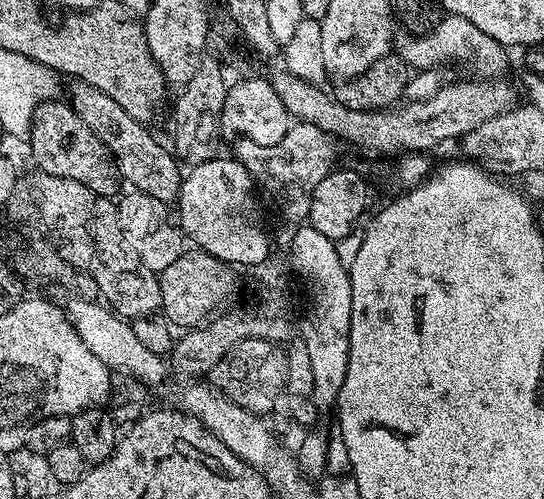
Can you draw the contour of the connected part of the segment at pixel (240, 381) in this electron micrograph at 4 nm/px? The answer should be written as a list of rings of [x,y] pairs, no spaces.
[[[246,338],[213,367],[209,382],[220,394],[233,400],[233,404],[245,408],[251,414],[267,416],[278,402],[280,405],[285,390],[286,358],[286,353],[276,343],[268,342],[265,338]]]

